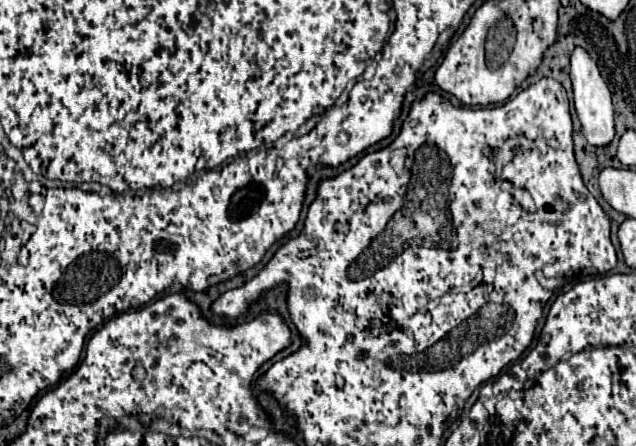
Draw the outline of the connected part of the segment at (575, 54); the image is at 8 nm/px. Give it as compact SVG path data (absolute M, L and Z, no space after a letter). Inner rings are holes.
M581 46L573 48L573 52L571 52L571 82L573 82L577 116L581 120L585 138L593 146L607 146L613 140L613 136L615 136L611 94L609 94L609 88L607 88L605 80L601 78L597 62L593 62L593 58L589 58L589 52L585 48L581 48Z

